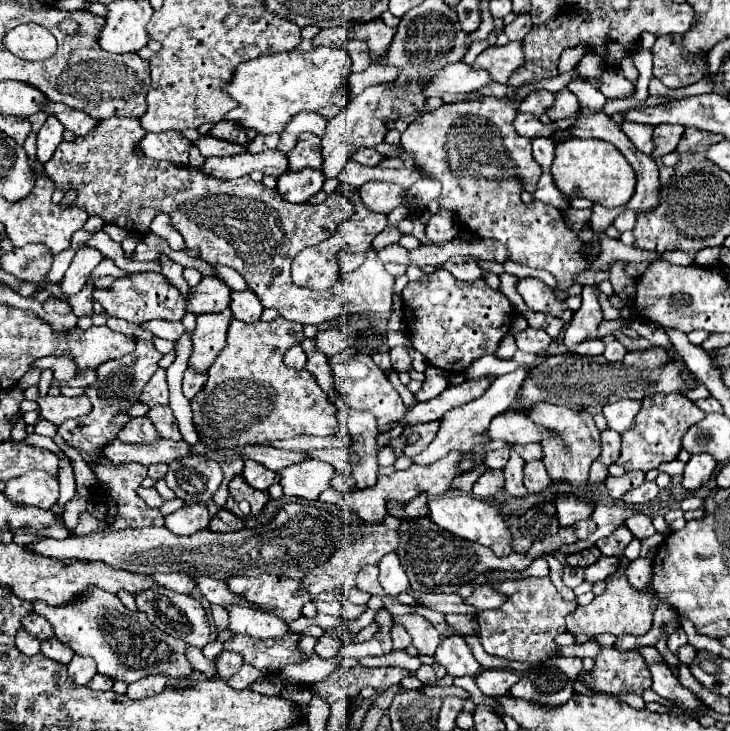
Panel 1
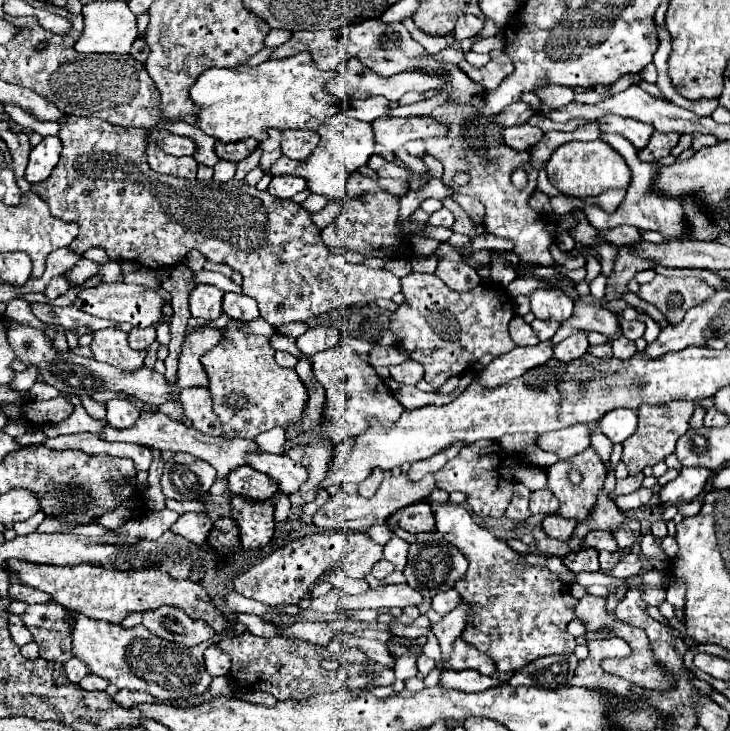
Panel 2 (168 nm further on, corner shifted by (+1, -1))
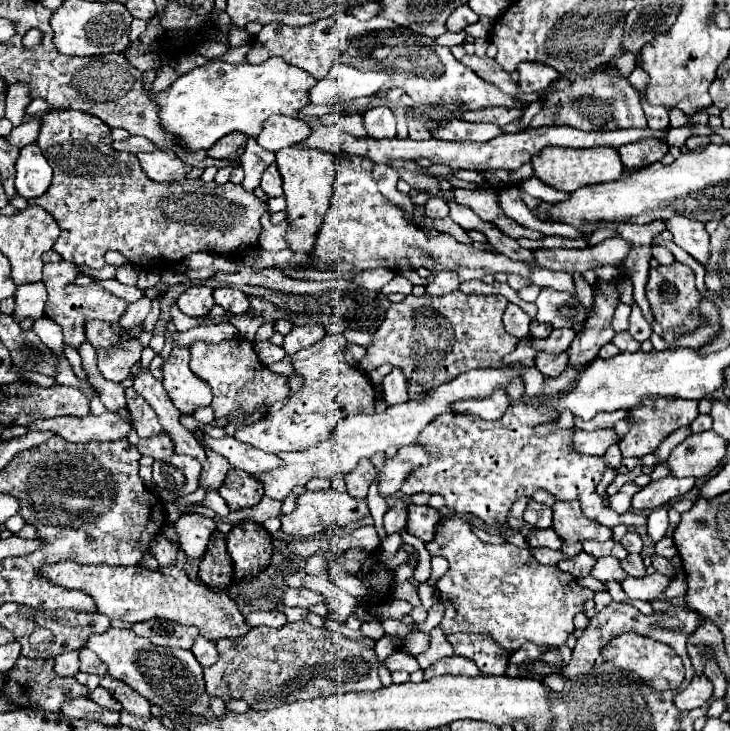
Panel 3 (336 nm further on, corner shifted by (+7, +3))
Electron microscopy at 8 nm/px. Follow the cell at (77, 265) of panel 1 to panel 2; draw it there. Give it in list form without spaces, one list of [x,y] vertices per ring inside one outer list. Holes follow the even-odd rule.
[[[56,276],[56,278],[52,278],[50,280],[50,284],[48,284],[48,288],[46,288],[46,296],[50,298],[50,300],[54,300],[54,298],[58,298],[58,296],[62,296],[62,294],[66,294],[68,290],[70,290],[70,280],[66,278],[66,276]]]

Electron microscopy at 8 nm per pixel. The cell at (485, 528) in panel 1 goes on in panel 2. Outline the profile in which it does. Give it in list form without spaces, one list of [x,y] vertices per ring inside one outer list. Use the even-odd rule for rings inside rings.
[[[438,504],[434,506],[434,518],[436,530],[470,562],[464,580],[456,584],[462,600],[474,604],[472,616],[462,632],[466,642],[492,658],[500,672],[516,672],[550,654],[574,652],[576,642],[566,636],[564,630],[574,618],[578,600],[556,574],[548,568],[522,568],[518,564],[518,552],[504,540],[496,538],[488,528],[478,526],[474,516],[462,504]]]

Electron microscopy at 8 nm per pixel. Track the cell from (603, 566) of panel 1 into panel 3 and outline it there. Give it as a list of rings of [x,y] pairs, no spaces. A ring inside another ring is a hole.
[[[628,554],[628,558],[622,562],[622,568],[624,568],[626,574],[632,576],[632,578],[642,578],[642,576],[646,576],[646,566],[644,566],[640,554]]]

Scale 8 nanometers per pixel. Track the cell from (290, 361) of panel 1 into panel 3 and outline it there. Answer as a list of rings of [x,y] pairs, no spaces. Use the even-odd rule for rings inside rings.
[[[256,340],[256,342],[254,342],[254,350],[256,350],[256,354],[258,354],[258,358],[260,358],[262,364],[280,362],[280,360],[286,356],[280,346],[274,346],[274,344],[270,344],[270,342],[258,342],[258,340]]]

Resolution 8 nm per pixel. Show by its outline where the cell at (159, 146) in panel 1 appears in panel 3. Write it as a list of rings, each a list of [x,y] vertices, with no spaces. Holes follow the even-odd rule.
[[[154,150],[148,154],[138,154],[140,166],[144,174],[154,182],[176,182],[184,180],[190,172],[190,166],[186,166],[174,150]]]

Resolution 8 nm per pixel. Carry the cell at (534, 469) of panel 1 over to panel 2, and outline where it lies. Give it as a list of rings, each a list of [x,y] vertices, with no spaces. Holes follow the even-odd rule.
[[[548,488],[536,490],[530,496],[530,512],[532,514],[554,514],[558,512],[558,500],[554,500]]]

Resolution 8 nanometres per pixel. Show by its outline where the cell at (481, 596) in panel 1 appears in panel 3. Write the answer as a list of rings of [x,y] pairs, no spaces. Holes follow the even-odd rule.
[[[434,628],[430,632],[430,648],[426,652],[422,652],[416,660],[418,660],[420,668],[426,670],[428,666],[432,666],[434,662],[438,662],[440,658],[448,658],[452,654],[454,654],[452,644],[446,640],[446,636],[440,632],[440,628]]]

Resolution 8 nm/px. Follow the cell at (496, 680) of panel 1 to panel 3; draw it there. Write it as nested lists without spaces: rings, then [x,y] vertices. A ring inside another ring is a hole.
[[[450,656],[444,660],[438,660],[436,664],[432,664],[430,668],[424,670],[424,680],[430,680],[434,676],[444,676],[444,674],[462,674],[462,676],[478,676],[480,670],[476,668],[476,664],[472,664],[472,660],[464,658],[464,656]]]

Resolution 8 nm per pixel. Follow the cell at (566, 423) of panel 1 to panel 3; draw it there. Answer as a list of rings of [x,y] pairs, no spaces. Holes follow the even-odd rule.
[[[556,502],[554,510],[554,532],[568,544],[598,540],[606,542],[612,538],[612,530],[600,524],[592,524],[592,520],[582,516],[580,504],[576,502]]]

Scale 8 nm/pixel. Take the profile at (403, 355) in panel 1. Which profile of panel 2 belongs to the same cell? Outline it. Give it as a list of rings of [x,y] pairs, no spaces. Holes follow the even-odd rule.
[[[414,360],[390,366],[390,376],[394,380],[398,380],[398,382],[404,382],[404,384],[416,384],[422,378],[422,374],[424,374],[422,366],[418,362],[414,362]]]

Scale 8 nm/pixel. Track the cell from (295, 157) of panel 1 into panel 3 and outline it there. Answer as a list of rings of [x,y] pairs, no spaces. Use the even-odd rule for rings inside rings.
[[[270,116],[264,124],[256,142],[270,152],[278,152],[286,146],[296,146],[298,142],[310,136],[310,128],[306,122],[292,116]]]

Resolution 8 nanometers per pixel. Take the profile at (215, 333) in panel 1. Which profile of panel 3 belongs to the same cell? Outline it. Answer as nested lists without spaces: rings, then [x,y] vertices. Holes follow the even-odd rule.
[[[174,348],[166,364],[162,366],[164,380],[162,386],[168,392],[172,404],[180,410],[180,414],[192,416],[198,408],[208,406],[212,400],[212,392],[204,380],[200,380],[188,368],[190,352],[188,348]]]

